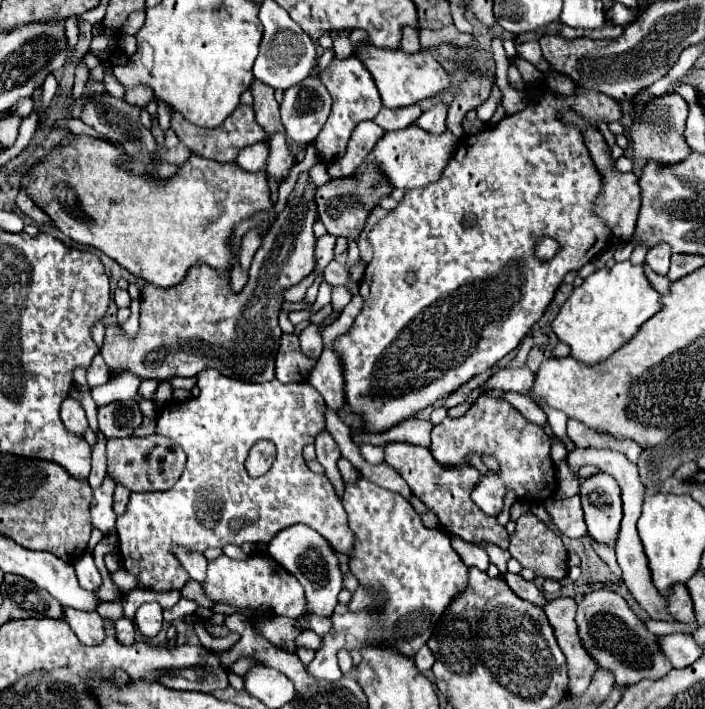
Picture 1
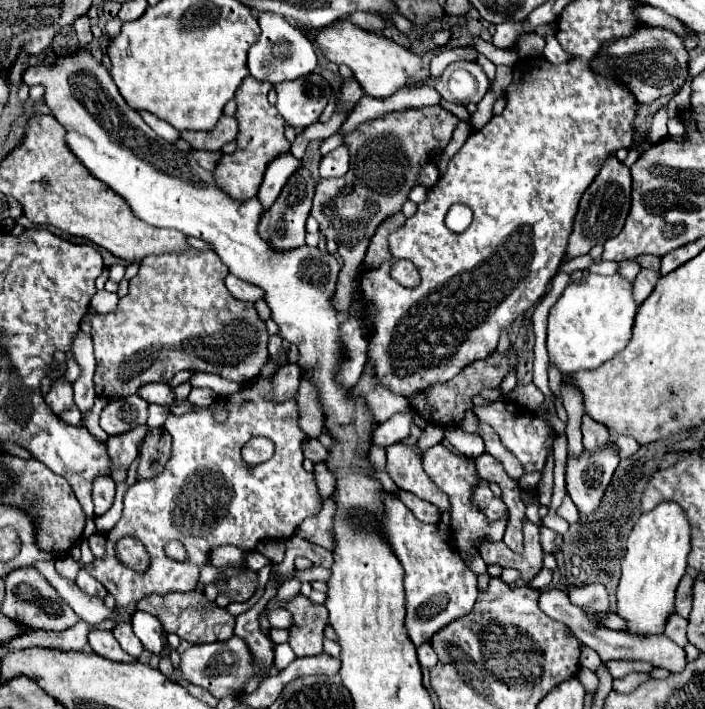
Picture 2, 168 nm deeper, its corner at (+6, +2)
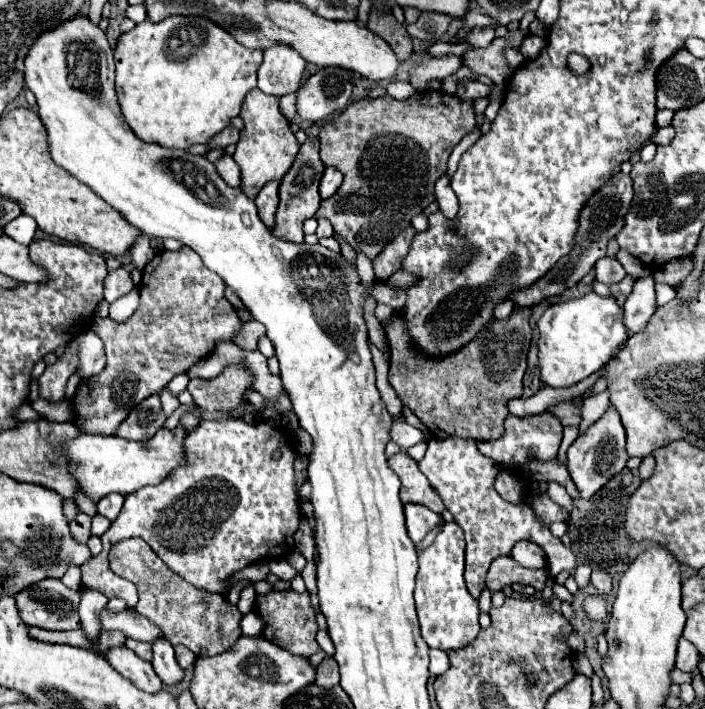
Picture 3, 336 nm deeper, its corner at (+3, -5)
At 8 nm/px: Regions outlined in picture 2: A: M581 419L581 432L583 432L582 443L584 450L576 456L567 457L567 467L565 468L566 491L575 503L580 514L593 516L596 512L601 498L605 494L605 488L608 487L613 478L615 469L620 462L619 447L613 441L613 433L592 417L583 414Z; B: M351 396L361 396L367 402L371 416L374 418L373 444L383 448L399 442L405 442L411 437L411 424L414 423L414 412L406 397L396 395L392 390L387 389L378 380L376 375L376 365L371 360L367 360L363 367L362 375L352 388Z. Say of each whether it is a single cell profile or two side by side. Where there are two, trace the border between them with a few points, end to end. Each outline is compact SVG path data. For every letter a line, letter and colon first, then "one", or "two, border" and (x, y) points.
A: two, border (611, 440), (596, 450), (589, 451), (586, 448), (584, 449)
B: two, border (411, 412), (396, 412), (374, 428)

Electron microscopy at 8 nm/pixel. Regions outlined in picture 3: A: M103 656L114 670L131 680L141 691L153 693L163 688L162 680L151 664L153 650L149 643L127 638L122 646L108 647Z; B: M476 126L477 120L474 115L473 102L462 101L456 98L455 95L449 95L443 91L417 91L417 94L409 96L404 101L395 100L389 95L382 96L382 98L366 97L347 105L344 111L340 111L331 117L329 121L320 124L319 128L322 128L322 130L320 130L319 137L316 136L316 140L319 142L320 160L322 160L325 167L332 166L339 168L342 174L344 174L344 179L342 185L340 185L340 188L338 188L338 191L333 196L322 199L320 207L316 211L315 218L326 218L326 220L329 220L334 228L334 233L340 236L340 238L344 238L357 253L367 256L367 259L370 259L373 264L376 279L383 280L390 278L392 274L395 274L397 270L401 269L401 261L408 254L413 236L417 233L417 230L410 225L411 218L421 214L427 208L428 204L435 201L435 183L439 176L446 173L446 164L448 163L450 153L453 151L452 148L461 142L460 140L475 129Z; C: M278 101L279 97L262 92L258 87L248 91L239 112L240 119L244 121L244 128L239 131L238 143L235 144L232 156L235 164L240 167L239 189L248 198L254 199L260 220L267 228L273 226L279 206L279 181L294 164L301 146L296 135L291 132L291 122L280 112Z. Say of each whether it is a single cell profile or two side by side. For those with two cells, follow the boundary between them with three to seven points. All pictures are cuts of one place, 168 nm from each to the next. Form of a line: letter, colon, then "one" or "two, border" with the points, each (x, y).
A: two, border (123, 645), (132, 649), (143, 659), (150, 661)
B: two, border (409, 225), (400, 231), (371, 261)
C: two, border (278, 181), (276, 179), (268, 181), (259, 190), (254, 199)

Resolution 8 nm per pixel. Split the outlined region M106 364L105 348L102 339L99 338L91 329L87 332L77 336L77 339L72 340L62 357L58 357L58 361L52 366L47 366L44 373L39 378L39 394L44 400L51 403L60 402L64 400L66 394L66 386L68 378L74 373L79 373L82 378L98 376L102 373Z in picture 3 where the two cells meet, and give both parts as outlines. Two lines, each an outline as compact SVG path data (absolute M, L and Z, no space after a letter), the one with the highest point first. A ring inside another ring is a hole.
M91 329L77 336L77 373L82 378L98 376L106 364L102 339Z
M77 339L72 340L62 357L52 366L47 366L39 378L39 394L51 403L64 400L68 378L77 373Z

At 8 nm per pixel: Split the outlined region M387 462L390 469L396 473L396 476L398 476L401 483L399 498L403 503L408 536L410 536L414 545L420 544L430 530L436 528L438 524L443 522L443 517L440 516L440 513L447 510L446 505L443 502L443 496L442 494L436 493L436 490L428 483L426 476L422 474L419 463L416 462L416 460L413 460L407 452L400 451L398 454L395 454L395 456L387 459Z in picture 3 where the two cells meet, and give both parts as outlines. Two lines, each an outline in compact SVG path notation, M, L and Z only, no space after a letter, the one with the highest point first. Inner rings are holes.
M405 451L387 459L390 469L396 473L401 483L399 498L402 503L425 506L432 512L442 513L446 509L442 494L436 493L422 471L419 463Z
M403 503L403 509L408 536L414 545L420 544L430 530L443 522L440 513L432 512L422 505Z

